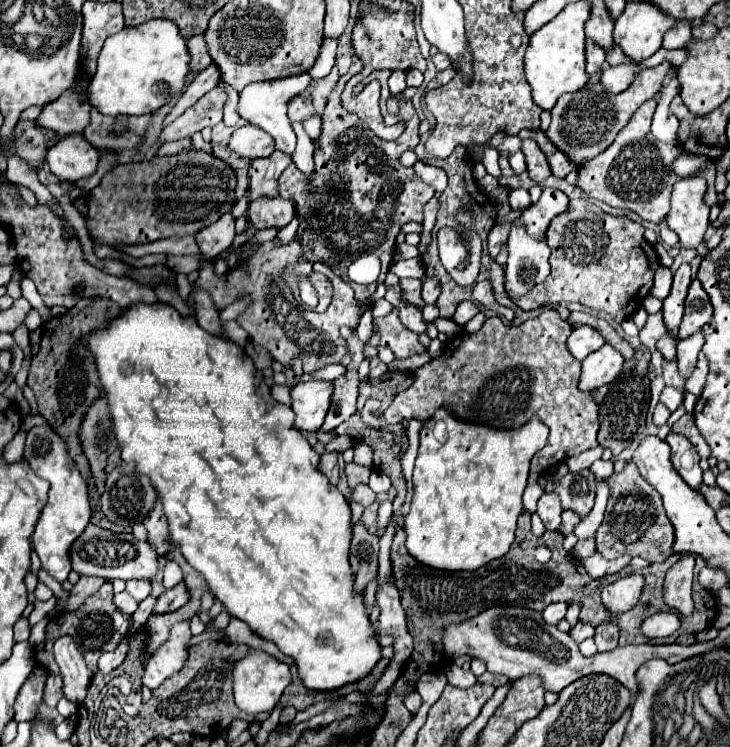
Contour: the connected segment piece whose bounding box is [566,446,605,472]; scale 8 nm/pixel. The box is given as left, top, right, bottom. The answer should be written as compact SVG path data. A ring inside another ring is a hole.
M596 446L596 448L592 448L592 450L586 450L586 452L582 452L582 454L570 456L570 458L566 460L566 464L568 464L570 472L584 470L584 468L592 466L592 462L596 462L598 458L602 458L602 452L604 452L604 450L605 449L602 448L602 446Z

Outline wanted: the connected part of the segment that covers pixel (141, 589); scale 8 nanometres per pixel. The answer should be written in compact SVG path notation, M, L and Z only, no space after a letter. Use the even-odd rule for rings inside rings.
M128 580L126 582L126 592L134 598L134 600L144 600L148 594L150 594L150 590L152 590L152 586L150 586L150 582L146 582L146 580Z

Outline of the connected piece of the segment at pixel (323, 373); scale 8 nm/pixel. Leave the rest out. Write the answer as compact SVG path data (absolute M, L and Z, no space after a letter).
M332 364L332 366L326 366L326 368L318 370L316 374L314 374L314 372L312 372L312 374L304 374L302 380L304 380L304 382L306 382L306 380L314 380L314 378L330 378L330 380L336 380L336 378L344 376L344 372L346 372L346 366L344 366L344 364Z

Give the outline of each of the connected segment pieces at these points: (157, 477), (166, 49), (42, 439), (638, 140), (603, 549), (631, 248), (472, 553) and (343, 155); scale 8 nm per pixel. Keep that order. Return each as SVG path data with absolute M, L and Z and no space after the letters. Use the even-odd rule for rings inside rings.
M136 302L128 306L116 320L108 322L108 328L100 328L98 332L90 332L80 340L88 352L92 352L96 372L102 384L102 398L108 402L112 430L118 440L118 448L122 452L124 462L134 462L136 472L148 476L152 486L156 488L164 514L168 518L168 530L172 542L176 542L182 556L194 566L208 582L212 594L228 608L228 612L256 630L262 638L274 642L282 654L292 656L300 670L300 678L310 690L334 690L348 682L354 682L366 676L372 666L380 660L380 646L374 640L374 630L368 620L362 596L354 598L352 584L354 572L348 564L348 548L350 548L350 506L346 498L328 484L326 476L318 468L318 452L312 450L308 440L300 430L294 428L294 412L290 406L276 402L270 396L270 388L264 384L262 372L254 366L254 360L226 336L212 336L204 332L196 324L196 316L182 316L174 306L166 302L144 304Z
M148 20L140 26L124 28L104 42L98 56L98 70L88 86L90 102L102 114L140 116L178 100L190 74L190 50L172 20Z
M40 426L30 428L26 438L24 458L40 478L50 482L48 504L44 506L36 530L32 534L32 546L42 560L42 568L58 582L64 582L72 570L72 562L68 560L68 548L72 546L72 540L76 540L76 536L80 536L80 532L84 532L84 528L90 522L92 512L90 512L88 488L80 472L76 470L76 464L68 456L66 444L54 430L40 428Z
M656 98L646 100L634 114L632 120L618 132L616 140L600 152L600 156L586 160L578 168L578 186L592 198L602 200L616 208L630 208L648 222L660 222L670 208L670 192L678 176L672 172L672 160L684 152L678 144L660 144L650 132L652 112L656 110ZM634 144L656 144L656 146L634 146Z
M628 462L622 472L614 472L610 478L606 478L606 484L610 488L610 500L606 518L596 532L598 552L606 560L620 556L640 556L650 564L668 560L674 554L674 528L662 508L660 494L640 476L636 464Z
M570 200L568 210L550 222L546 242L552 250L552 272L542 284L516 300L526 312L534 312L546 304L580 302L622 322L640 308L640 302L652 290L654 272L660 268L654 246L644 240L642 224L626 216L606 214L588 200Z
M438 408L420 430L420 450L412 474L414 494L410 512L404 520L406 548L426 566L440 570L476 570L486 562L500 558L514 542L516 520L522 512L522 492L528 484L530 460L544 448L548 426L536 416L514 430L500 430L486 424L468 424L456 420L448 408Z
M358 60L350 66L348 74L338 80L336 90L328 96L328 104L322 116L322 136L316 142L314 150L316 172L310 176L312 188L308 190L308 186L304 184L308 176L304 176L294 164L290 164L278 178L278 192L284 198L296 200L296 214L300 216L298 236L302 240L306 256L312 262L328 264L338 276L348 282L346 268L352 260L364 254L376 254L382 260L382 272L374 284L358 286L350 282L356 292L356 300L364 310L368 296L386 278L400 226L406 222L422 222L422 208L434 196L434 190L424 184L412 168L404 168L398 160L404 150L414 150L420 140L420 120L412 102L402 104L402 112L398 116L406 128L402 136L392 142L378 138L364 120L344 110L340 94L344 92L346 82L360 70L362 62Z

